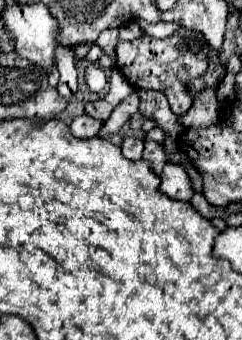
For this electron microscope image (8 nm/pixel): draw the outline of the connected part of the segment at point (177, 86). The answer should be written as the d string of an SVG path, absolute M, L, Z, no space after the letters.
M178 29L172 37L166 39L154 39L150 35L144 35L136 41L120 41L116 47L116 67L122 71L122 75L130 81L136 89L156 89L162 91L176 115L184 115L193 103L193 97L188 93L188 81L194 77L200 77L206 67L206 53L208 43L202 39L202 35L186 29Z

